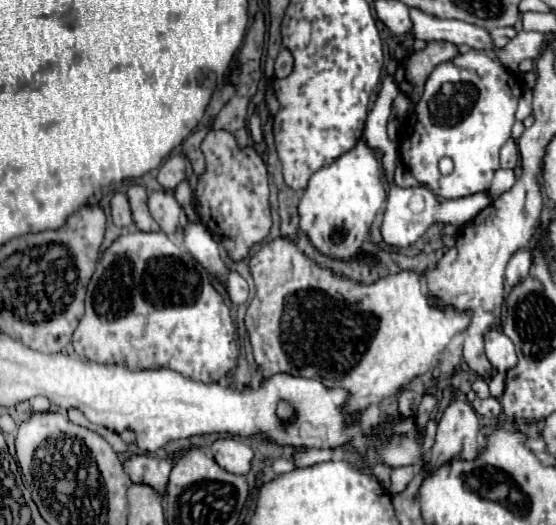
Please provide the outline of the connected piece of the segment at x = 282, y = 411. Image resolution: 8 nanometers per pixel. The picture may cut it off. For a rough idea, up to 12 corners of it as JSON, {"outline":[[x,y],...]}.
{"outline":[[280,401],[276,415],[280,421],[292,423],[296,409],[288,401]]}

